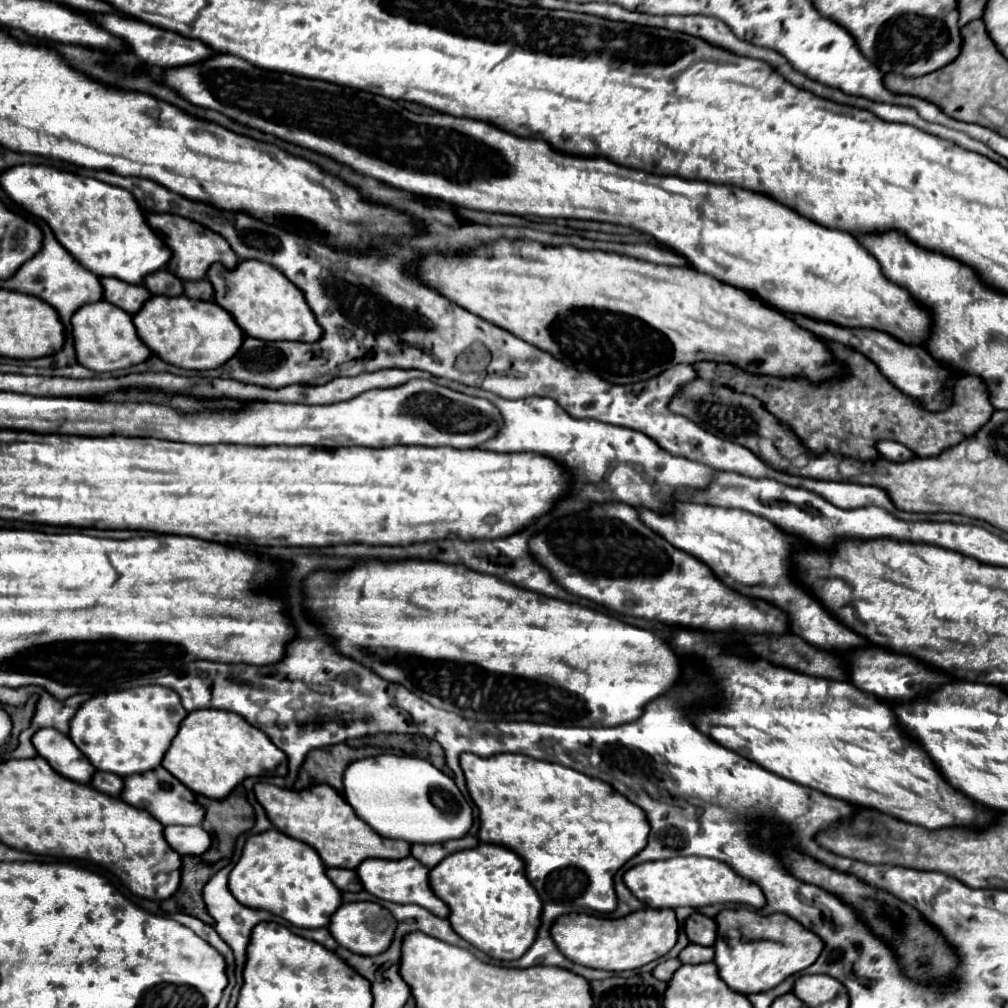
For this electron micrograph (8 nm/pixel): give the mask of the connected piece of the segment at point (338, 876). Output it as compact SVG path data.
M328 868L328 870L326 870L326 876L330 876L330 880L332 880L342 892L344 892L344 890L348 890L348 892L358 892L358 890L362 890L362 884L360 884L360 880L358 880L358 876L356 876L354 870Z

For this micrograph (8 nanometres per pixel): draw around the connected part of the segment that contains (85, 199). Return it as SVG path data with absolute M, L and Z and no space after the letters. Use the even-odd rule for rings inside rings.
M24 164L18 168L10 168L10 172L2 172L2 190L26 212L42 218L52 228L54 236L58 236L58 242L84 268L90 268L90 272L94 272L96 276L112 276L130 284L140 284L144 276L160 270L170 260L170 250L164 246L158 234L148 226L138 202L124 188L110 186L106 182L84 178L72 172L64 172L54 166ZM76 226L84 228L82 234L80 230L76 232Z

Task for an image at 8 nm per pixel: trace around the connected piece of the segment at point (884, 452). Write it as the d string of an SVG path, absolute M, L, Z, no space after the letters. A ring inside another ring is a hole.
M884 440L884 442L876 444L876 448L878 448L878 454L880 454L880 456L884 456L884 458L888 458L888 460L894 460L894 462L908 460L908 458L914 456L904 444L898 444L898 442L888 442L888 440Z

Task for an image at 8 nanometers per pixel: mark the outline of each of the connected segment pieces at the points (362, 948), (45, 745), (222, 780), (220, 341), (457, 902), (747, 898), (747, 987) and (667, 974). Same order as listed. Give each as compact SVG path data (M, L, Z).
M348 902L348 904L342 904L338 908L338 912L334 912L334 916L328 924L328 930L330 930L332 938L340 946L348 948L350 952L358 952L362 956L374 956L374 954L384 952L390 946L394 928L396 928L396 920L392 918L392 914L376 902Z
M42 728L32 736L32 744L58 774L80 784L90 784L96 768L66 734L54 728Z
M194 710L182 720L162 766L192 792L220 800L248 776L266 776L274 770L278 770L278 776L286 776L288 758L262 730L248 724L242 716L226 710Z
M150 296L146 304L134 314L134 326L140 340L164 362L186 370L210 370L230 360L242 340L244 332L234 318L216 302L192 300L188 296Z
M480 842L478 848L454 852L442 860L442 864L434 866L430 870L430 886L434 894L444 900L450 908L450 924L458 936L462 936L466 942L476 946L478 950L486 952L490 958L496 960L518 960L534 942L536 930L540 924L540 912L542 912L542 902L538 894L534 892L532 884L526 880L524 874L524 864L522 858L508 848L502 848L498 844L484 844Z
M678 856L670 860L638 864L626 870L624 884L650 908L702 908L710 904L746 904L752 908L762 908L766 904L762 890L754 882L738 876L728 864L722 864L720 860L700 856Z
M726 908L716 916L716 924L718 940L714 944L714 964L718 966L720 978L742 994L776 988L788 976L814 964L824 948L820 936L786 914L762 916L746 908Z
M668 958L668 960L664 960L664 962L660 962L654 970L652 970L652 974L658 978L658 980L664 980L664 982L668 982L670 978L672 978L672 974L678 970L682 966L682 962L678 960L678 958Z

